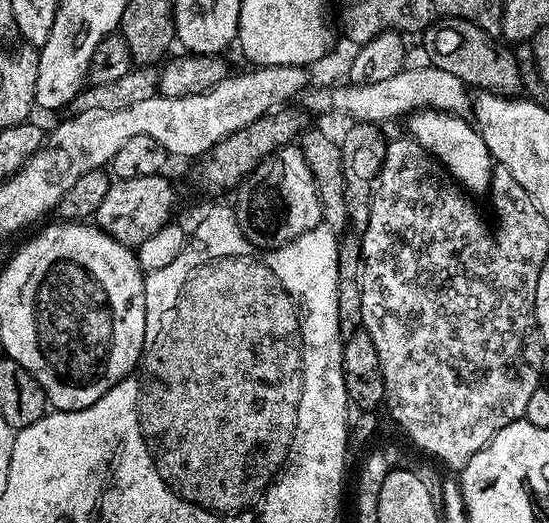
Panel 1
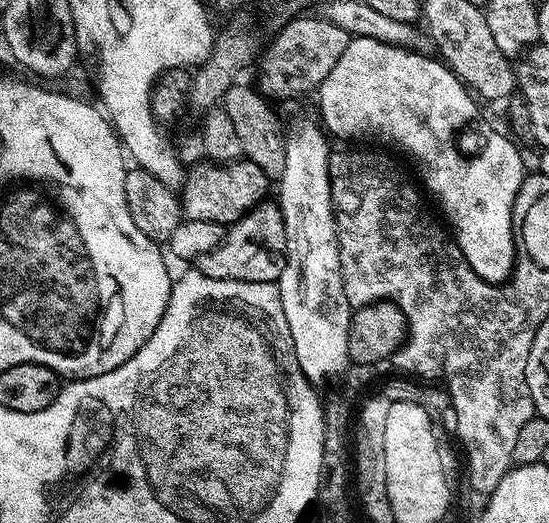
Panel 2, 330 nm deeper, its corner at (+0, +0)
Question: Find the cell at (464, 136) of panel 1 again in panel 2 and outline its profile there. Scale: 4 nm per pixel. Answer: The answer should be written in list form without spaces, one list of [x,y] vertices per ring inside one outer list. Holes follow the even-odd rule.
[[[355,37],[349,39],[346,54],[342,54],[338,62],[334,62],[334,70],[330,70],[330,74],[326,74],[326,78],[320,83],[319,96],[319,123],[329,137],[337,136],[340,140],[348,140],[344,142],[373,140],[376,143],[373,145],[376,146],[393,144],[394,147],[417,156],[428,167],[424,172],[425,178],[429,180],[428,188],[432,191],[433,198],[440,203],[457,249],[464,255],[474,274],[478,274],[478,278],[482,278],[487,284],[502,284],[507,281],[516,267],[512,211],[526,175],[524,160],[520,157],[515,142],[507,140],[500,132],[492,132],[485,138],[484,149],[477,156],[463,156],[460,153],[456,135],[467,124],[472,124],[479,118],[481,105],[447,64],[436,58],[431,60],[430,57],[423,56],[420,50],[413,50],[411,47],[387,44],[374,38]]]

